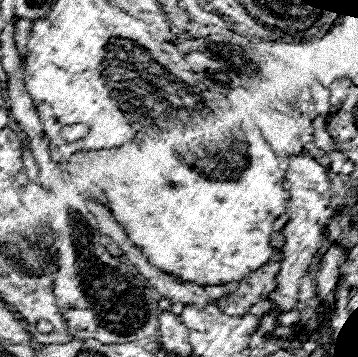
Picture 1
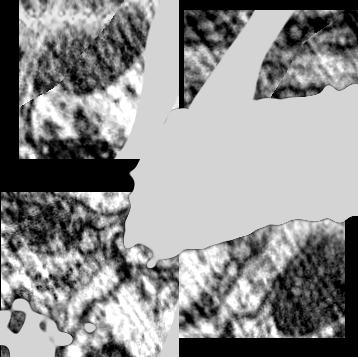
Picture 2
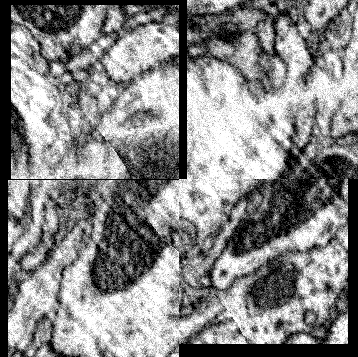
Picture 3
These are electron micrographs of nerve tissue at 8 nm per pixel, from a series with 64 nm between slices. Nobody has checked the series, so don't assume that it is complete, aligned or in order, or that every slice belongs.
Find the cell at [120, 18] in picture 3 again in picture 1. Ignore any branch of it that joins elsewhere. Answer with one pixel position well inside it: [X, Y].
[340, 164]

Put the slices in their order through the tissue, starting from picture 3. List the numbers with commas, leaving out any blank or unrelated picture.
3, 1, 2

